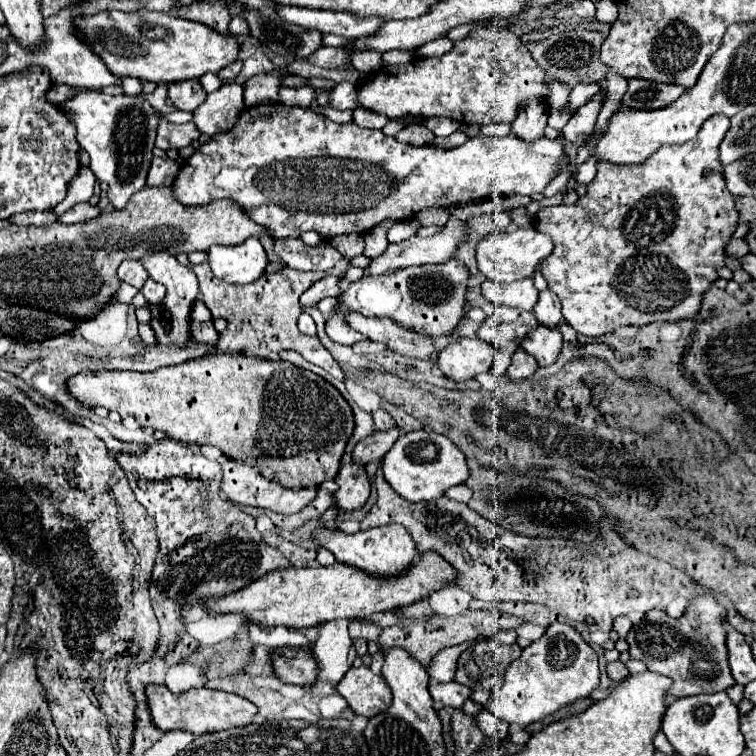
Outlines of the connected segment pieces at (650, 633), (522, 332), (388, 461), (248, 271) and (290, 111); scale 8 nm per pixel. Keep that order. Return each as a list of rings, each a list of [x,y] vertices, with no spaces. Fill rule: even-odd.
[[[698,595],[690,599],[682,617],[668,617],[660,609],[652,609],[644,619],[634,625],[626,641],[630,645],[630,657],[640,659],[654,673],[670,677],[674,683],[668,691],[672,697],[688,697],[700,693],[720,693],[734,685],[734,677],[728,667],[726,649],[726,609],[716,603],[712,595]]]
[[[496,307],[496,311],[480,323],[476,337],[492,343],[496,349],[494,363],[490,369],[494,377],[506,373],[514,351],[536,325],[538,321],[532,311],[522,311],[512,307]]]
[[[424,429],[400,435],[394,447],[384,455],[382,469],[392,489],[412,503],[438,499],[444,495],[446,489],[464,483],[470,475],[464,453],[452,441],[446,439],[444,435]]]
[[[248,237],[234,247],[210,247],[208,263],[218,279],[228,283],[252,283],[266,269],[266,251],[258,237]]]
[[[274,103],[274,105],[260,105],[260,107],[244,109],[240,113],[240,119],[238,119],[238,123],[236,123],[236,127],[232,131],[216,135],[216,137],[210,137],[208,143],[200,145],[196,149],[196,153],[180,169],[180,173],[178,173],[176,181],[174,181],[174,195],[176,195],[176,199],[180,203],[186,203],[186,205],[208,205],[208,203],[212,203],[216,199],[230,199],[230,201],[238,203],[252,221],[256,221],[258,225],[268,229],[272,241],[286,239],[286,237],[300,237],[304,231],[316,231],[326,241],[330,241],[336,235],[348,235],[348,233],[366,235],[370,229],[374,229],[382,221],[402,221],[402,219],[406,221],[406,219],[412,219],[418,211],[428,209],[428,207],[452,207],[452,205],[484,199],[488,195],[514,195],[514,193],[534,195],[534,193],[542,193],[544,187],[556,177],[556,167],[564,157],[566,157],[564,147],[558,141],[550,141],[546,137],[540,139],[538,143],[522,143],[522,139],[514,139],[514,135],[500,137],[500,139],[488,139],[488,137],[478,135],[478,137],[472,137],[464,145],[454,147],[454,149],[440,149],[440,147],[434,147],[434,145],[414,147],[414,145],[408,145],[408,143],[400,143],[394,137],[386,137],[380,129],[358,127],[354,121],[338,125],[338,123],[330,121],[328,117],[324,117],[320,113],[314,113],[312,109],[288,107],[288,105],[282,105],[282,103]]]

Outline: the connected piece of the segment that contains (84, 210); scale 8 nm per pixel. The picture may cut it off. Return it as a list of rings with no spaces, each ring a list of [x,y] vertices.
[[[80,203],[76,207],[72,207],[70,211],[66,211],[62,217],[58,217],[62,223],[80,223],[80,221],[88,221],[98,217],[102,211],[98,205],[90,205],[90,203]]]

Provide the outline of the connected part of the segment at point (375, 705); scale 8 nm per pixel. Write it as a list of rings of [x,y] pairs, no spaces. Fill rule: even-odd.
[[[366,665],[350,667],[338,683],[338,693],[348,701],[354,713],[364,717],[374,717],[392,703],[392,693],[384,677],[374,675]]]

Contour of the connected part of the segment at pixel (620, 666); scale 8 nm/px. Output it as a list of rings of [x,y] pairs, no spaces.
[[[612,661],[612,663],[608,663],[608,665],[606,665],[606,671],[608,671],[608,677],[610,677],[612,681],[616,681],[616,683],[628,677],[628,669],[626,669],[626,665],[624,665],[622,661]]]

